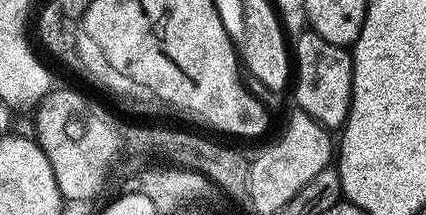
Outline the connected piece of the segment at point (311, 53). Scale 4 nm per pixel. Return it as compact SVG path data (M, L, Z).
M303 32L297 35L295 42L298 43L292 46L292 62L296 67L296 73L292 78L292 90L294 86L294 98L298 101L295 102L297 109L308 112L308 116L312 116L327 130L341 131L346 125L346 117L350 114L350 101L354 87L354 60L351 51L347 47L332 44L313 32Z

